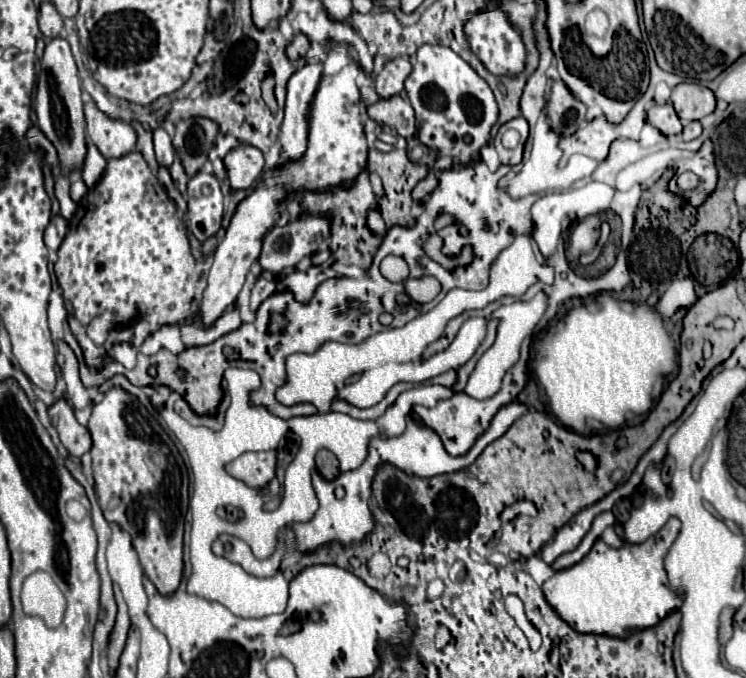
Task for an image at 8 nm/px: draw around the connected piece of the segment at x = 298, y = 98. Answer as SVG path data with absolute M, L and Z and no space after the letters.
M323 62L305 64L287 82L285 118L283 118L281 136L279 136L281 154L277 164L299 160L305 154L305 148L307 148L305 112L309 112L309 100L313 100L313 92L317 90L321 74L323 74Z

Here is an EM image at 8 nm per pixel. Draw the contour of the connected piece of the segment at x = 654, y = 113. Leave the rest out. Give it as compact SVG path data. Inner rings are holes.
M661 104L661 106L649 108L647 110L647 122L653 124L665 136L681 134L681 130L683 130L683 126L681 126L681 122L679 122L671 104Z

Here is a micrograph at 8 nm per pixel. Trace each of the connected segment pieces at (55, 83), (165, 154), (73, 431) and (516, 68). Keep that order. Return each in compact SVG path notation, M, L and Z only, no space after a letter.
M51 38L45 46L45 54L41 58L41 72L37 78L37 94L35 94L35 110L37 124L45 132L45 136L55 144L61 160L63 174L81 172L85 158L85 116L83 116L83 100L81 100L81 80L77 74L77 66L65 38Z
M155 128L155 130L153 130L153 144L155 144L157 162L159 162L161 166L169 168L169 164L173 164L175 150L173 150L173 144L171 144L169 134L167 134L163 128Z
M59 398L57 402L53 402L47 408L47 412L49 412L51 424L55 426L63 446L69 450L71 456L81 458L85 452L89 452L89 448L91 448L89 430L77 422L67 398Z
M491 6L479 12L477 16L473 16L473 20L469 20L469 24L465 26L465 34L469 38L473 52L489 68L489 72L497 76L505 76L505 74L513 76L521 72L521 68L525 66L525 46L521 42L521 34L507 22L505 12L497 10L497 6Z

